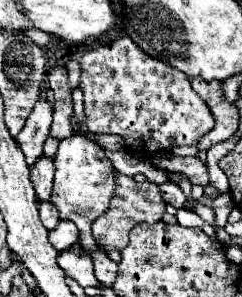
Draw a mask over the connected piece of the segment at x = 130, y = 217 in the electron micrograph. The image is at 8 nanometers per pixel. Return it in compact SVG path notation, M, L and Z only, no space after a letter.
M117 174L117 188L115 188L115 196L109 204L109 210L105 214L101 214L95 222L93 222L93 238L99 242L99 246L105 252L111 250L123 250L129 242L129 230L139 224L139 222L159 222L161 216L165 214L165 202L161 198L161 190L157 184L153 182L135 182L135 178Z

